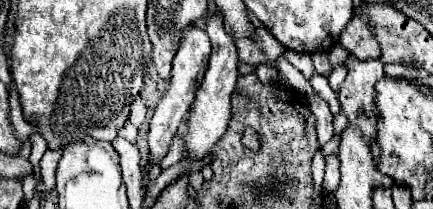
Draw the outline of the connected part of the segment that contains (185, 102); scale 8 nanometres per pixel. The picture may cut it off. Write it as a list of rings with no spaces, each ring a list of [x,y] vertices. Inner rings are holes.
[[[198,26],[186,28],[184,30],[184,40],[180,42],[180,48],[178,48],[178,52],[174,56],[174,62],[172,62],[170,88],[160,98],[160,102],[156,106],[156,112],[154,112],[152,120],[150,120],[150,132],[148,132],[150,160],[148,160],[148,168],[150,168],[152,162],[160,162],[166,156],[168,146],[170,146],[172,138],[176,136],[178,128],[180,128],[180,122],[188,116],[188,112],[192,108],[192,102],[194,102],[194,96],[196,96],[196,90],[200,88],[202,78],[206,74],[208,58],[210,58],[210,40],[206,36],[206,32],[202,28],[198,28]]]

